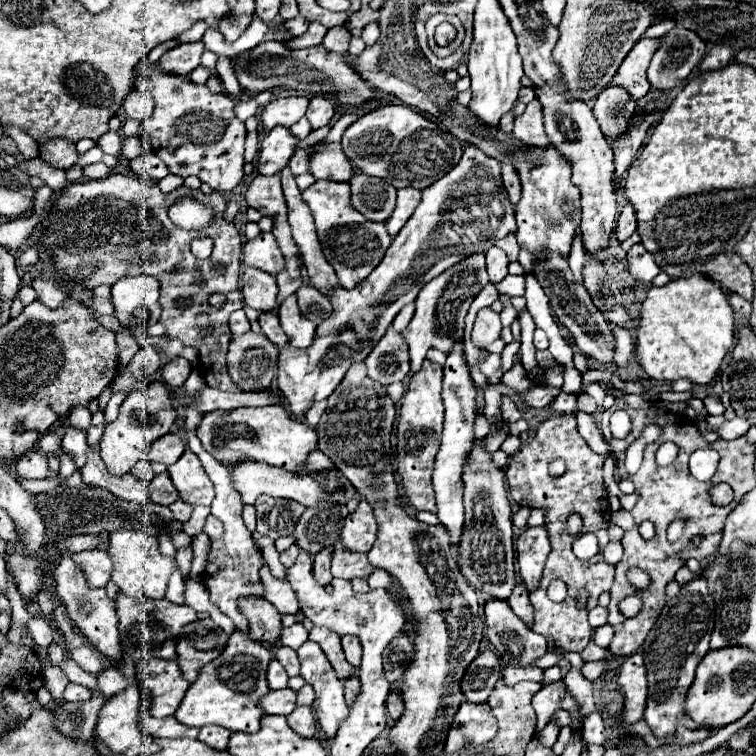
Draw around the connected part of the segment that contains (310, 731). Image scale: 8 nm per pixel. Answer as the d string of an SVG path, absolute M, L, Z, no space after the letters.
M296 706L296 710L288 716L288 724L304 738L312 738L316 732L316 720L308 706Z

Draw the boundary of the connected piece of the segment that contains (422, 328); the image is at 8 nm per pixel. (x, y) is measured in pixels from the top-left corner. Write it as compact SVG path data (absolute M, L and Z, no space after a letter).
M470 254L466 256L462 262L458 262L458 266L452 266L450 270L442 272L438 278L430 280L418 294L416 298L416 312L412 322L408 324L408 328L402 332L402 336L408 342L408 350L410 350L410 360L412 360L412 372L420 370L420 364L426 356L426 352L430 348L442 350L446 354L450 354L450 346L454 346L454 342L458 338L464 338L464 318L466 312L472 304L472 300L476 298L476 294L488 284L488 274L486 274L486 266L484 266L484 254Z

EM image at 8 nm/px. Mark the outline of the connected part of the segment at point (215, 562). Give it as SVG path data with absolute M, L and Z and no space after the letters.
M196 406L186 408L186 428L188 428L188 448L200 458L202 468L206 470L206 474L210 476L214 488L216 488L216 498L212 500L212 514L222 520L224 524L224 536L216 542L210 542L210 550L206 556L206 564L204 564L204 586L210 592L210 602L216 604L220 608L220 612L224 612L226 616L230 616L236 624L238 630L242 630L244 634L248 634L248 620L246 616L240 612L238 608L238 600L240 598L264 598L264 586L260 580L260 568L266 564L260 548L254 544L254 538L250 534L250 530L244 526L242 522L242 498L238 496L238 492L232 486L230 480L230 472L226 470L224 464L220 464L216 458L212 458L212 454L208 454L198 436L196 436L196 426L202 420L202 412L196 410Z

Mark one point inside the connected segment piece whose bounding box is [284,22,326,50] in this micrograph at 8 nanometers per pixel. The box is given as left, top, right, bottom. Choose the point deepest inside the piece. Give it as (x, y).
(315, 33)

